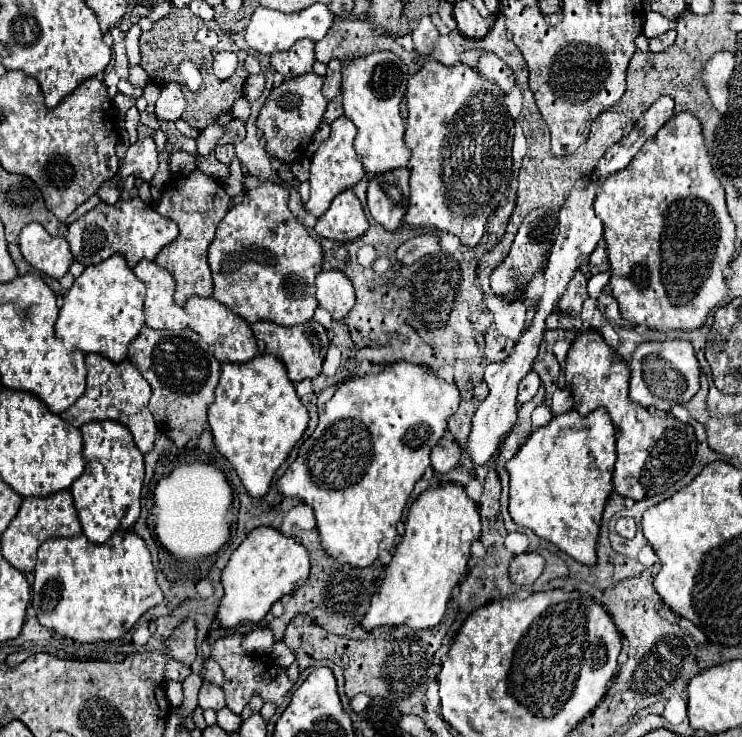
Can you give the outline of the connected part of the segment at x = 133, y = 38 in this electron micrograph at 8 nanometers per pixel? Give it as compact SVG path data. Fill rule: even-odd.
M133 24L129 28L129 32L125 34L125 46L127 46L127 52L129 52L129 60L133 66L139 64L141 56L139 56L139 34L141 34L141 28L137 24Z

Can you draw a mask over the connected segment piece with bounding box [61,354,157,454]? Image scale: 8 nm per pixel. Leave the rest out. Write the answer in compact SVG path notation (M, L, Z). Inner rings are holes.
M87 354L85 364L87 364L87 390L73 406L69 406L61 414L61 418L73 424L75 428L81 428L85 422L91 420L117 420L131 430L137 448L143 454L147 454L153 448L157 436L157 424L149 412L151 388L147 380L141 376L141 372L137 372L137 368L129 360L111 362L105 356Z

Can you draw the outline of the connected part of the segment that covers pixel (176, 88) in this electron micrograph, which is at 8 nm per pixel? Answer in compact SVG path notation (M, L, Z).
M171 82L161 88L161 94L155 102L155 114L161 120L177 120L185 110L185 98L181 94L181 84Z

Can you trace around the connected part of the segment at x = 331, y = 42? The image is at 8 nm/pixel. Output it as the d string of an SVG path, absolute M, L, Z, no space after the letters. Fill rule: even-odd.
M337 18L333 22L333 26L329 28L327 36L315 44L315 58L319 62L323 62L323 64L329 64L331 58L337 58L337 60L345 62L345 60L353 60L353 58L361 58L365 54L371 54L375 50L391 50L391 52L395 52L409 66L411 74L417 72L421 68L421 64L423 64L423 56L419 56L415 52L405 52L391 36L371 30L371 26L367 22L361 22L357 18ZM323 44L325 44L325 48L323 48Z

